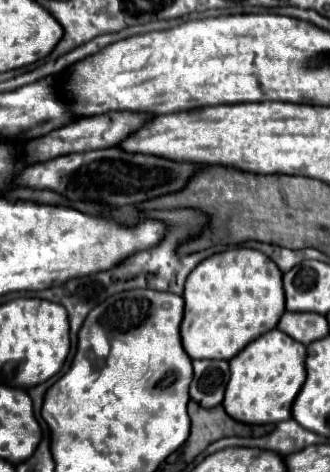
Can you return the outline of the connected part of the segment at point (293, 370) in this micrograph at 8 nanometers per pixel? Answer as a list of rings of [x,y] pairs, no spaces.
[[[272,329],[230,359],[230,381],[224,395],[226,413],[242,423],[278,423],[292,417],[292,403],[306,381],[306,347],[280,329]]]

